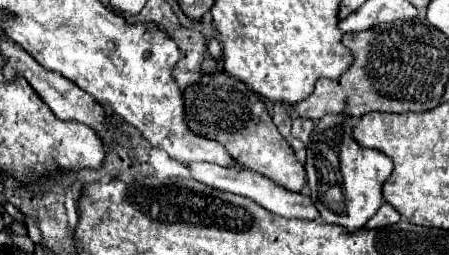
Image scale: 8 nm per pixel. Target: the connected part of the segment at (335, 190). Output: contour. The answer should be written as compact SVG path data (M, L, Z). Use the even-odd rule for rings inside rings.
M348 112L326 114L318 120L310 134L308 156L306 156L306 176L310 198L314 200L320 216L328 224L340 224L350 232L364 228L366 220L382 206L382 184L394 170L394 162L370 148L362 148L352 138L352 118Z

